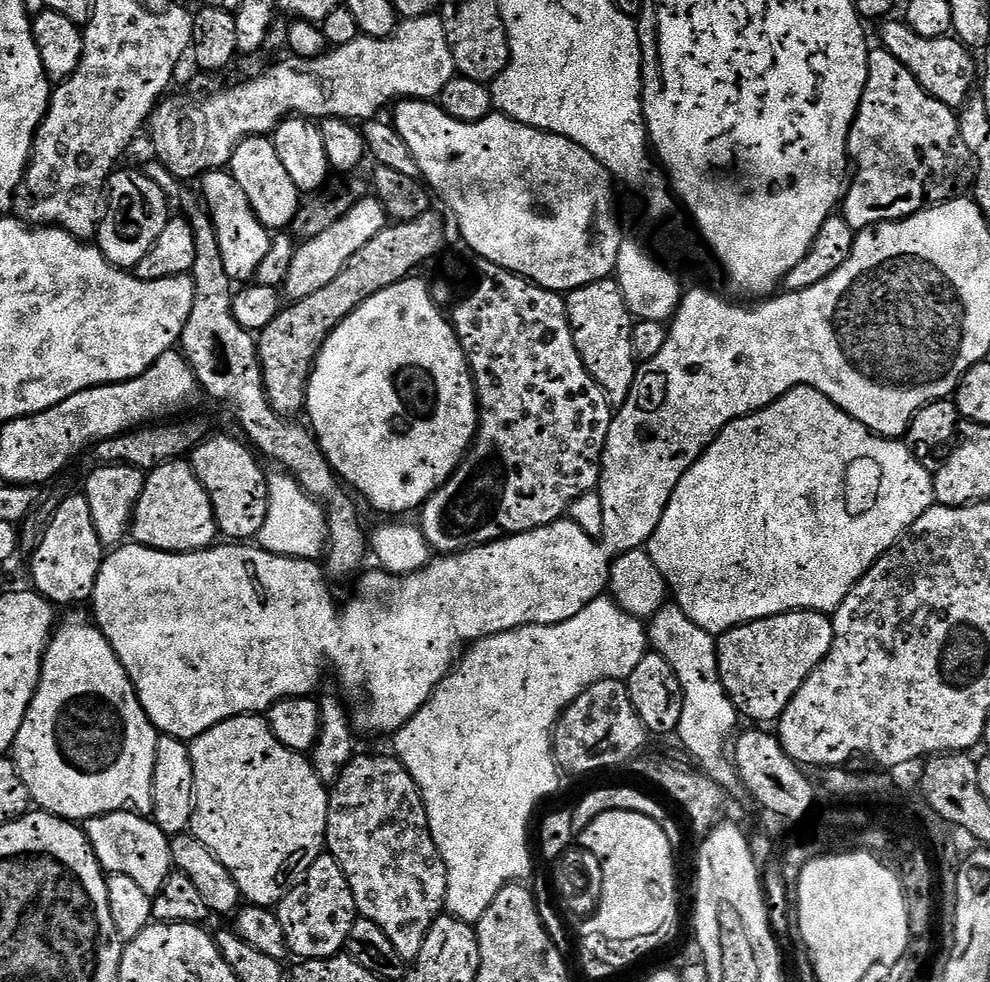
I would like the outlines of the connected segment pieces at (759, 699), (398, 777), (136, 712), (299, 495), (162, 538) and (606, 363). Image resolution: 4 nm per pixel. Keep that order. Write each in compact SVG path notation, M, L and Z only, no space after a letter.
M783 612L770 618L752 620L749 624L738 624L729 632L721 632L718 636L716 653L722 684L726 686L728 697L736 703L736 710L741 717L752 720L779 721L780 715L790 706L794 694L810 678L810 674L830 654L830 646L834 642L834 626L832 616L827 612Z
M392 754L360 755L353 755L352 761L340 771L340 776L331 781L324 843L338 866L342 866L346 882L350 882L357 913L363 919L374 922L374 926L382 926L382 934L390 938L400 959L412 962L422 950L422 942L430 926L445 911L448 899L446 862L432 837L420 788L404 763Z
M87 615L85 616L72 616L64 625L61 623L49 641L48 648L44 652L44 661L40 667L40 681L36 687L36 693L26 710L26 718L18 730L16 741L12 743L10 756L11 759L16 761L16 769L18 774L22 774L22 782L26 782L26 786L30 790L33 805L37 809L49 812L51 816L61 816L64 820L83 822L107 812L131 810L141 814L148 814L152 811L154 754L156 753L160 736L155 726L150 722L150 718L140 701L140 695L136 693L136 687L130 682L130 678L126 674L118 654L114 654L110 642L105 638L104 631L101 628L97 628Z
M276 470L268 476L266 522L262 522L262 530L254 540L259 547L274 554L319 561L328 542L328 517L323 504L309 496L295 476Z
M183 459L169 460L147 473L144 489L132 511L130 536L137 544L163 552L197 552L217 543L212 503L191 463Z
M612 278L590 282L567 293L566 307L574 346L586 370L606 394L609 404L613 406L624 404L632 393L638 371L638 361L632 341L634 317L628 308L624 291Z

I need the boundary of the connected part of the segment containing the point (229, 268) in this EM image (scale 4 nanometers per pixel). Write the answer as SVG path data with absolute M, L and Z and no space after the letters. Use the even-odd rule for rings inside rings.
M231 171L207 172L206 175L199 177L199 184L201 192L199 195L212 217L212 224L218 234L222 262L226 262L226 274L230 274L234 282L251 281L258 268L262 266L262 260L266 258L266 254L270 254L273 233L265 228L264 223L257 218L242 186L238 186Z

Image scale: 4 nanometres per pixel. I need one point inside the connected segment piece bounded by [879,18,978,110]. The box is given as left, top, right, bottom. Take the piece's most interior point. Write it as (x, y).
(944, 66)

